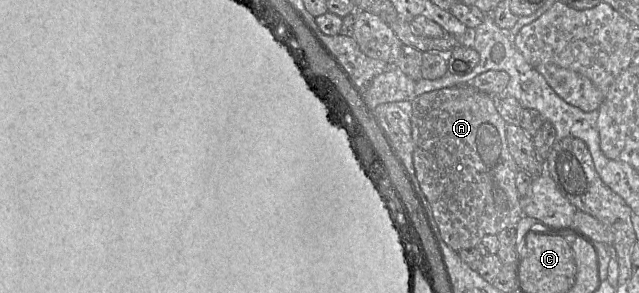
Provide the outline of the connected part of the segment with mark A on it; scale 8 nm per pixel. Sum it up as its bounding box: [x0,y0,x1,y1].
[411,83,524,253]

